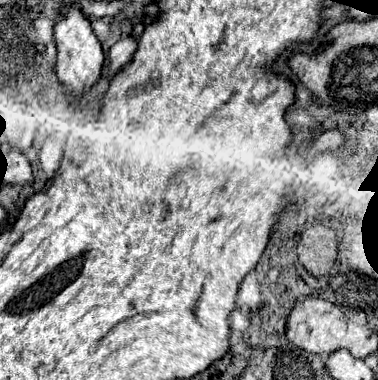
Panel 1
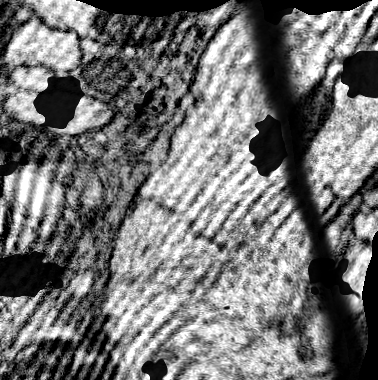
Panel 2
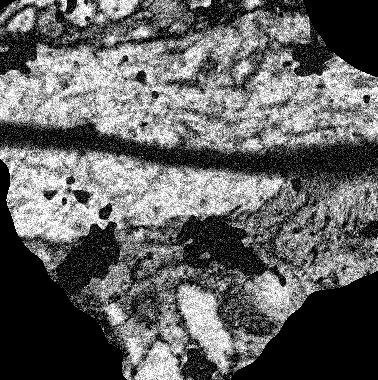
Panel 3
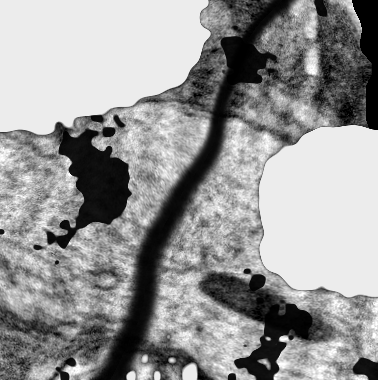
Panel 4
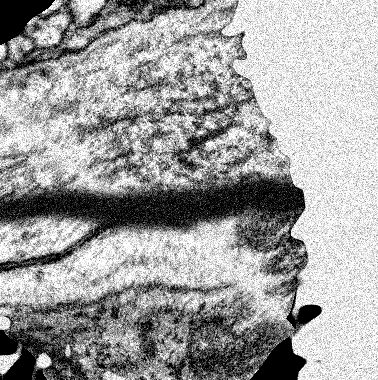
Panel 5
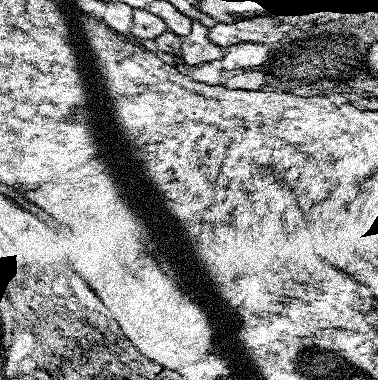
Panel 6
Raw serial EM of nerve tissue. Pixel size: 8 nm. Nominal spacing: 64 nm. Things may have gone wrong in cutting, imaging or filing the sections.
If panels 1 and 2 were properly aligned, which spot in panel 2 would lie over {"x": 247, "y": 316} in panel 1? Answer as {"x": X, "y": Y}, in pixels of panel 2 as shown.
{"x": 170, "y": 128}

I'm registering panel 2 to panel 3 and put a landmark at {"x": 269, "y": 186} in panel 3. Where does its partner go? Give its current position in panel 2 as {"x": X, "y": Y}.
{"x": 119, "y": 255}

